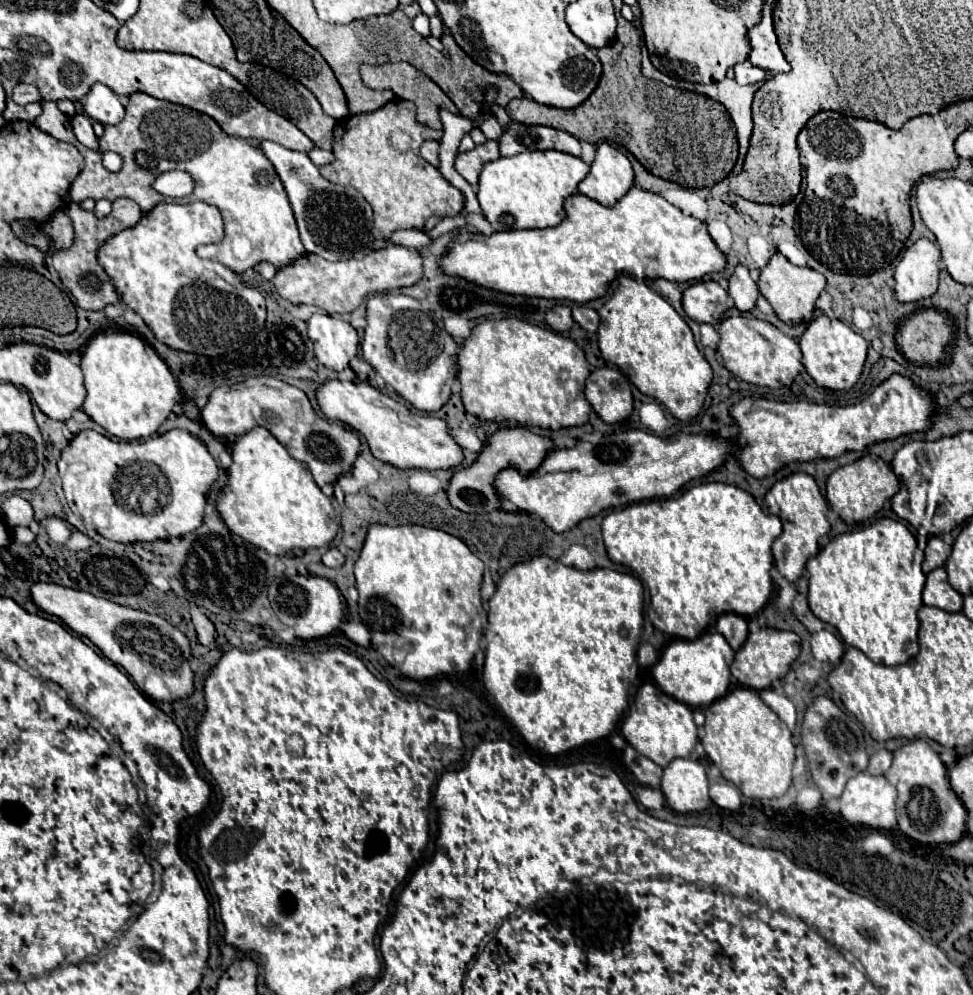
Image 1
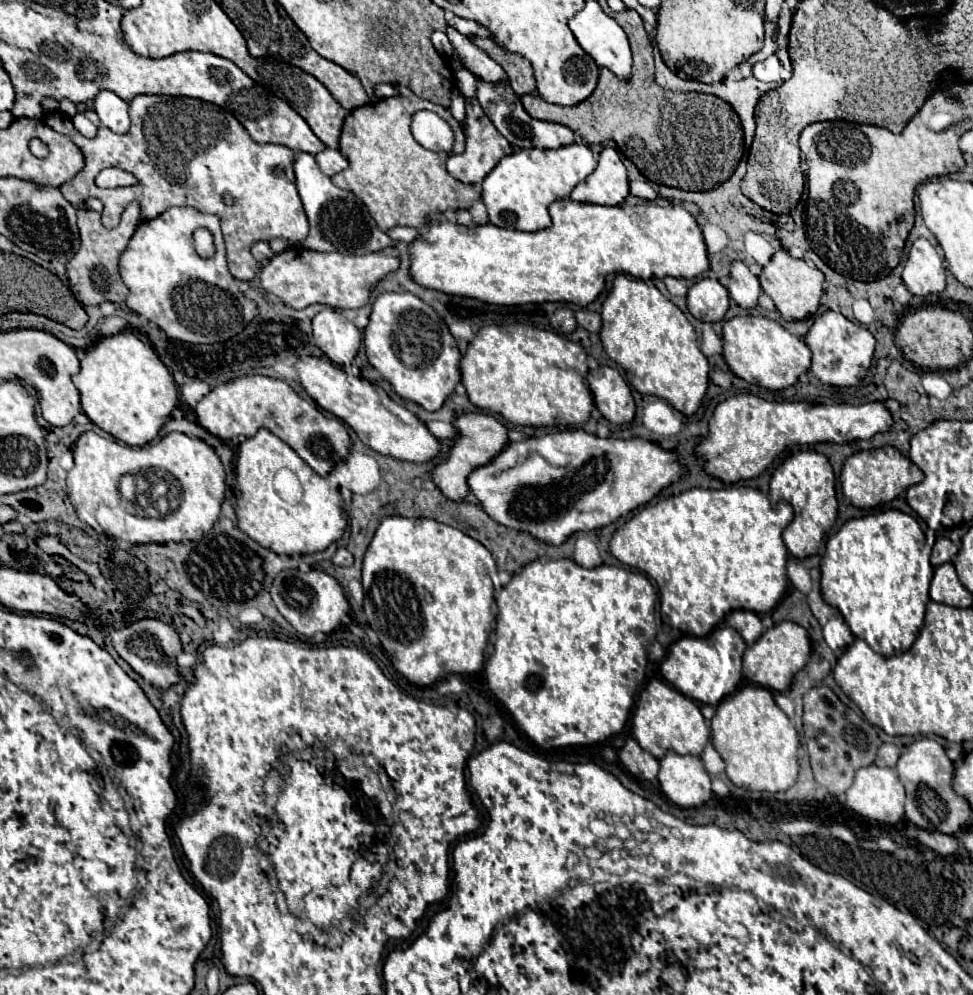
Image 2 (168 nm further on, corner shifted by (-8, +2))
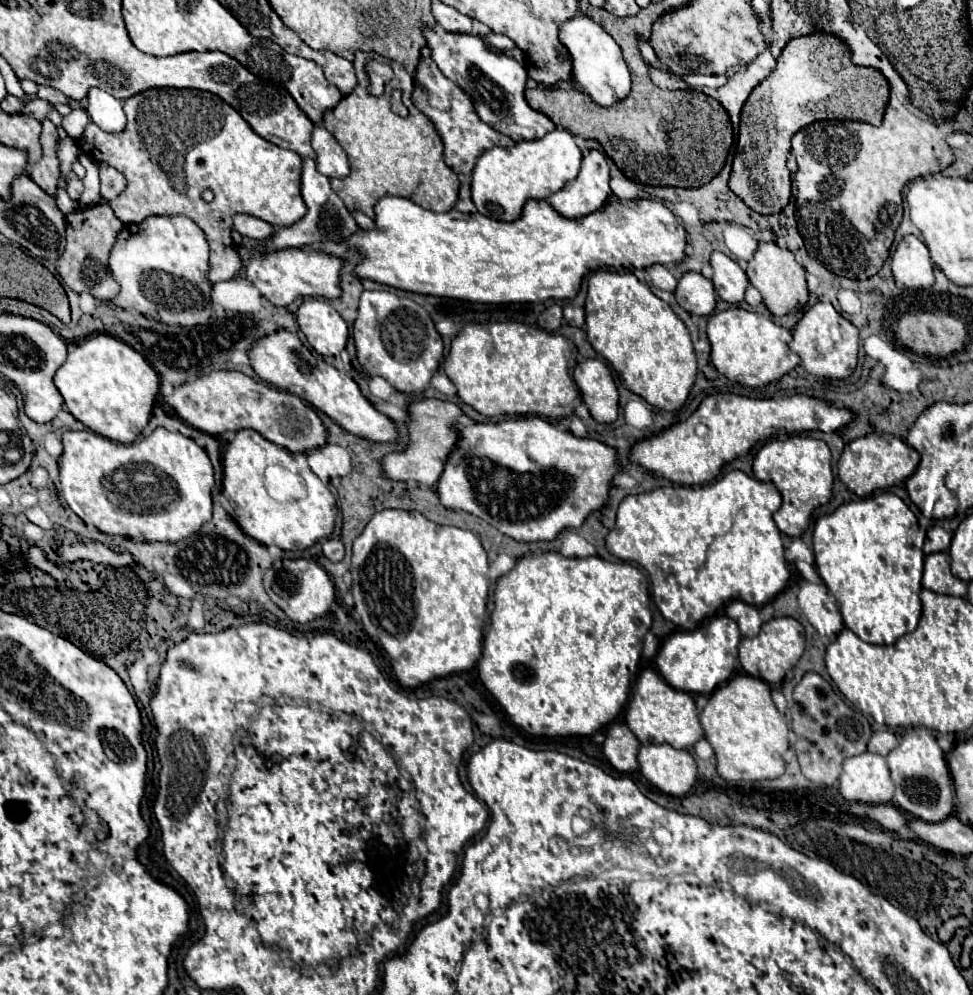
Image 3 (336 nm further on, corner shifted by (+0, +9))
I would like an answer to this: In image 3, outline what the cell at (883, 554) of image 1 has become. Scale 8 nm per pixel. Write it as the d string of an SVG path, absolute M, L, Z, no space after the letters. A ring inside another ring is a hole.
M878 493L860 501L840 505L832 515L820 517L814 525L814 557L816 569L826 587L836 595L844 625L854 631L862 641L874 645L892 645L906 633L914 631L920 619L920 591L922 591L922 565L924 537L918 527L916 515L894 493Z

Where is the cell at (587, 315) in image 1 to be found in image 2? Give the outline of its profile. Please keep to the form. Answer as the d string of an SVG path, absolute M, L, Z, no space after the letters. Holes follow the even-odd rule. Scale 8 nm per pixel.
M580 308L576 312L576 322L588 332L598 332L602 328L602 316L598 312L590 312L586 308Z

